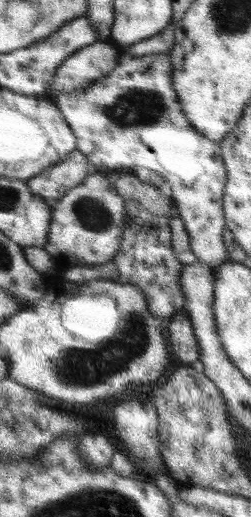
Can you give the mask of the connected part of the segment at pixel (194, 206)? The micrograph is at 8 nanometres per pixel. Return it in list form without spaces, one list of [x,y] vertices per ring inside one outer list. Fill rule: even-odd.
[[[171,52],[121,60],[107,76],[93,80],[91,86],[73,94],[57,92],[56,101],[53,98],[52,102],[56,103],[74,132],[76,149],[87,155],[92,170],[103,172],[121,167],[145,167],[162,175],[165,184],[169,183],[178,217],[185,223],[191,251],[197,257],[197,262],[207,263],[211,265],[212,270],[216,270],[217,265],[230,260],[223,238],[226,225],[222,206],[227,167],[223,165],[221,145],[199,133],[185,117],[179,103],[179,95],[173,87]]]

